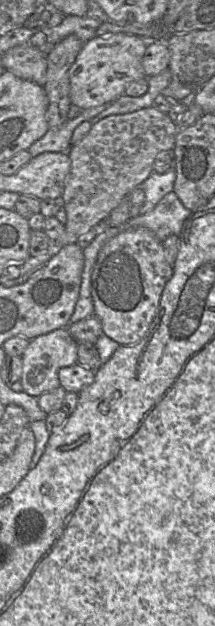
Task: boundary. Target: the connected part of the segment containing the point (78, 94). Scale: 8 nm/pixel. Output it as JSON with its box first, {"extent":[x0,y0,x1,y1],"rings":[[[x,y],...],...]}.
{"extent":[68,33,147,109],"rings":[[[123,33],[95,36],[84,42],[68,71],[71,104],[81,109],[111,104],[124,95],[129,83],[147,79],[142,67],[146,48],[147,43],[141,37]]]}

